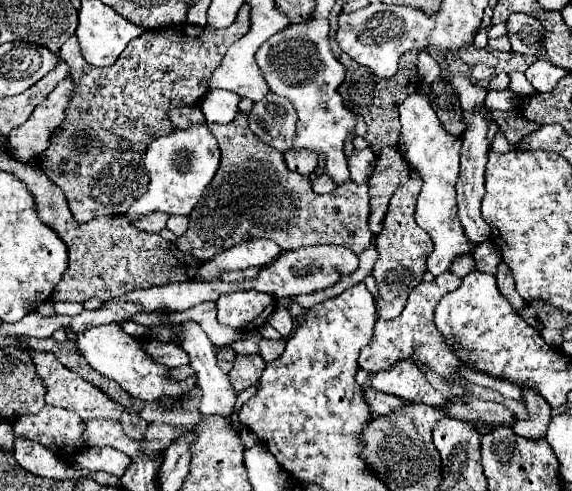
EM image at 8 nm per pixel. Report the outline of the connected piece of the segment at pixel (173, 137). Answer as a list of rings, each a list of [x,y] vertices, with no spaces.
[[[191,124],[187,130],[171,130],[161,138],[155,138],[147,144],[145,150],[145,168],[149,172],[149,190],[143,194],[129,210],[127,216],[145,216],[153,210],[161,210],[167,214],[191,214],[201,194],[213,180],[219,168],[219,146],[215,136],[209,132],[207,124]]]

